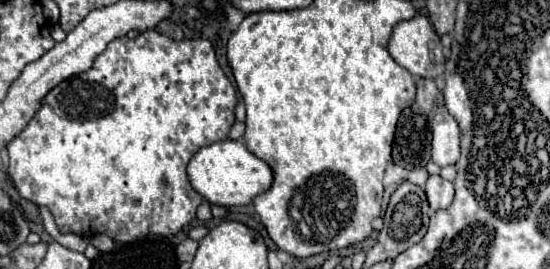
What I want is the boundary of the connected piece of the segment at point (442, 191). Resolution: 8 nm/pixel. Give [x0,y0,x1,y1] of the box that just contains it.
[424,175,454,211]

